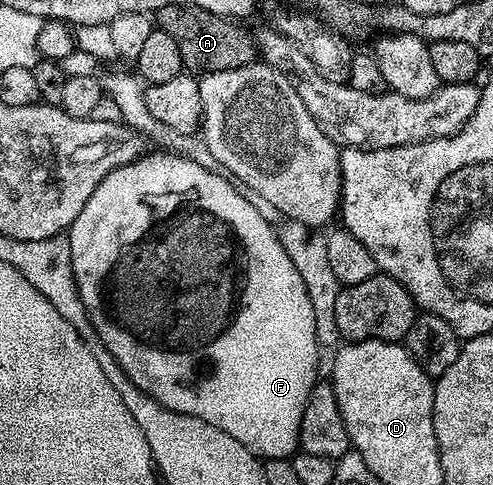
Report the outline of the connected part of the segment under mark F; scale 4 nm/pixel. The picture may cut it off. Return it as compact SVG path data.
M154 152L153 156L145 154L139 160L106 174L106 178L98 182L98 190L90 194L86 206L82 206L78 218L74 218L71 228L67 229L72 277L88 321L92 323L97 341L101 345L104 343L103 351L111 359L112 356L116 359L115 367L124 372L140 392L154 398L154 402L166 410L190 414L194 418L202 418L202 422L210 422L210 426L218 426L218 430L226 430L230 438L238 438L238 442L242 442L242 446L250 449L257 458L289 459L300 447L302 410L306 410L306 398L310 398L310 390L318 382L316 363L322 355L314 334L314 306L310 306L310 294L306 294L306 286L298 270L294 270L294 262L290 262L286 250L282 250L274 224L272 228L271 222L247 200L249 197L227 175L219 176L198 166L198 162L188 161L173 152Z

